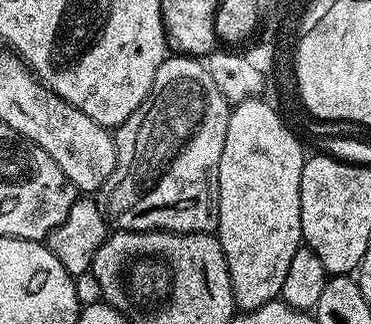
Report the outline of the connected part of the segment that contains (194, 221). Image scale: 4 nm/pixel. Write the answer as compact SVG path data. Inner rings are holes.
M168 56L157 68L157 76L153 76L153 84L145 96L145 100L120 126L114 127L115 147L117 148L117 164L113 168L113 176L105 180L105 184L97 192L97 201L101 212L115 230L168 230L174 234L210 234L219 229L219 169L221 168L221 151L225 149L225 132L229 128L229 116L232 107L227 97L213 84L213 76L209 76L206 65L200 59L186 56Z

